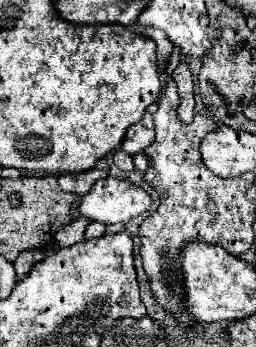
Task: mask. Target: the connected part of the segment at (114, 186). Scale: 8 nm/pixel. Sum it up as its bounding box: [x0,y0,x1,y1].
[77,179,151,225]

